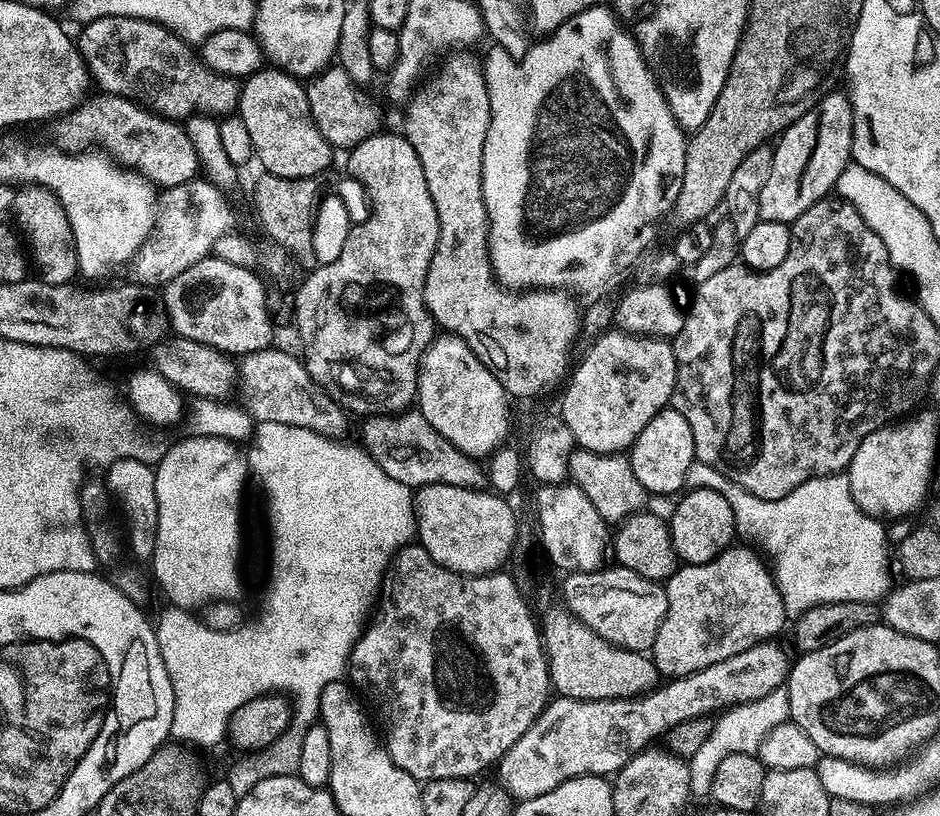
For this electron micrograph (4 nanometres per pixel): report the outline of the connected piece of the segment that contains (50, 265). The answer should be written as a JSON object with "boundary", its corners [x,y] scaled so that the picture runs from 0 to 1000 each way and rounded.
{"boundary":[[[38,227],[22,229],[16,240],[13,262],[17,265],[16,273],[29,297],[39,339],[50,349],[76,347],[84,332],[81,303],[78,301],[78,283],[74,282],[73,268],[65,257],[60,240]]]}

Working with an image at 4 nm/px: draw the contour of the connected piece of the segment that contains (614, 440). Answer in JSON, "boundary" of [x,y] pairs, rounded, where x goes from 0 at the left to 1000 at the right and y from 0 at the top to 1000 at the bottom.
{"boundary":[[[647,404],[641,409],[635,411],[631,417],[634,418],[627,424],[626,433],[618,441],[616,438],[615,445],[607,452],[606,460],[599,472],[598,482],[600,480],[600,487],[596,490],[594,509],[596,513],[602,517],[602,522],[606,522],[606,532],[616,548],[629,554],[663,555],[665,551],[671,550],[672,543],[679,537],[679,532],[683,532],[683,527],[687,527],[687,517],[691,517],[691,512],[696,512],[696,507],[700,507],[705,500],[712,499],[715,479],[717,478],[717,468],[719,467],[719,435],[714,420],[710,415],[700,412],[676,412],[673,407]]]}

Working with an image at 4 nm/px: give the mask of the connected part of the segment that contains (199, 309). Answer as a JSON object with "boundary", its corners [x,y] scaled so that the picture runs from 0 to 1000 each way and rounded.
{"boundary":[[[228,311],[194,331],[189,341],[172,353],[172,366],[186,411],[228,424],[248,439],[259,439],[286,425],[290,417],[285,363],[272,337],[269,330],[248,326]]]}

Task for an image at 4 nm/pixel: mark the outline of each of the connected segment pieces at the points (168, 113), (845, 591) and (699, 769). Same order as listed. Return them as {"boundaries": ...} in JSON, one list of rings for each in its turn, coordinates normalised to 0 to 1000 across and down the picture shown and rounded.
{"boundaries":[[[[104,22],[84,36],[83,58],[95,94],[107,114],[129,118],[150,127],[153,132],[188,150],[209,140],[224,140],[237,145],[252,136],[255,125],[255,103],[246,93],[233,93],[220,83],[216,72],[206,65],[205,55],[189,47],[180,34],[173,34],[164,25],[151,22]]],[[[740,563],[730,576],[728,591],[733,599],[750,598],[768,605],[777,625],[781,625],[784,653],[793,652],[798,661],[805,662],[800,664],[813,667],[812,675],[821,680],[819,691],[839,756],[848,757],[874,739],[936,738],[950,719],[945,702],[947,667],[945,672],[936,643],[939,641],[913,620],[901,582],[867,583],[840,600],[840,605],[816,613],[798,605],[785,591],[772,586],[772,581],[760,576],[760,571]]],[[[835,842],[824,843],[813,855],[780,864],[765,881],[761,884],[760,892],[748,914],[732,931],[735,971],[739,979],[756,974],[760,947],[773,925],[796,923],[805,925],[815,903],[839,881],[838,847]]]]}

